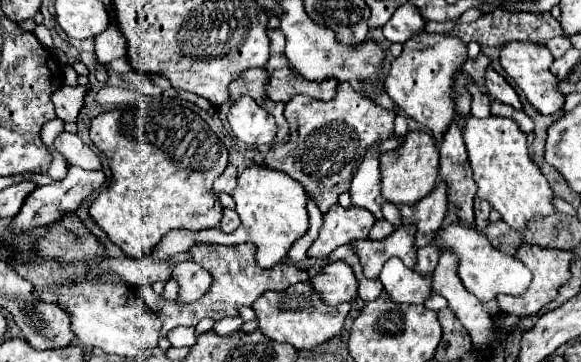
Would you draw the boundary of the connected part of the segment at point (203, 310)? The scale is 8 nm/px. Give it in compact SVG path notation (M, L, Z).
M196 243L196 247L190 247L188 249L190 259L194 263L202 265L214 277L212 287L202 299L198 299L190 305L178 305L176 301L164 303L162 311L158 313L158 317L162 321L160 337L166 337L168 331L172 331L178 325L186 325L186 327L188 325L198 325L198 321L204 319L204 317L210 317L214 321L224 319L224 317L238 317L236 307L240 307L240 305L250 307L264 291L284 291L290 285L296 285L300 281L310 279L308 271L294 265L294 263L278 263L272 269L258 269L258 265L254 261L254 251L256 251L256 247L250 245L250 243L230 245L230 247L210 245L210 243Z

